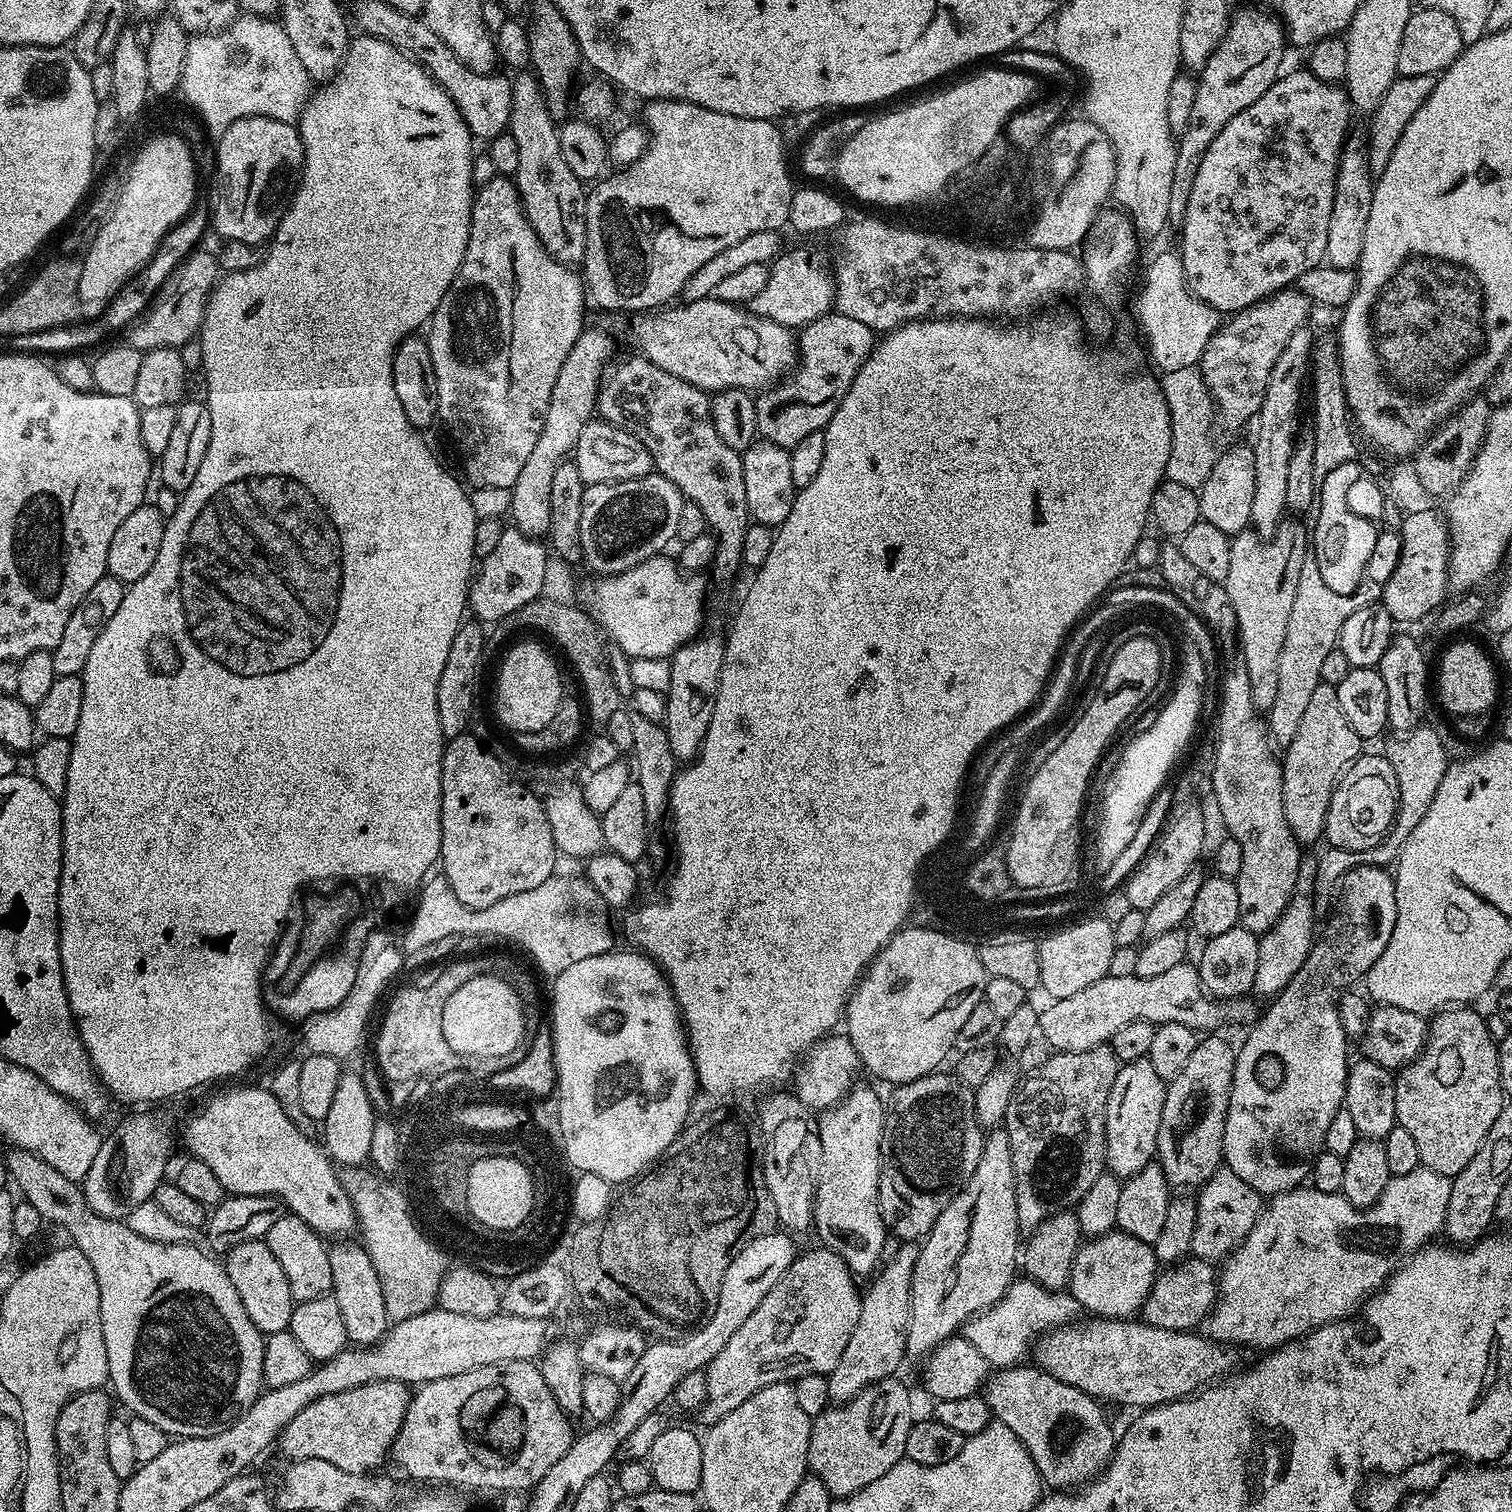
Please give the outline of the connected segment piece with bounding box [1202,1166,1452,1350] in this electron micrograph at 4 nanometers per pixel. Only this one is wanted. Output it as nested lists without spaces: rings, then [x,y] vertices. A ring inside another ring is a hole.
[[[1419,1166],[1411,1170],[1405,1176],[1393,1176],[1389,1180],[1382,1198],[1373,1208],[1355,1208],[1351,1202],[1340,1192],[1319,1192],[1317,1188],[1311,1186],[1301,1186],[1291,1188],[1289,1192],[1279,1192],[1278,1195],[1271,1197],[1261,1207],[1260,1214],[1253,1224],[1253,1228],[1246,1234],[1245,1238],[1230,1255],[1223,1261],[1218,1272],[1218,1295],[1216,1304],[1208,1317],[1204,1319],[1202,1332],[1207,1339],[1213,1342],[1227,1344],[1229,1346],[1241,1346],[1245,1344],[1248,1348],[1264,1348],[1260,1350],[1271,1350],[1279,1348],[1282,1344],[1288,1344],[1292,1340],[1299,1340],[1308,1335],[1323,1324],[1331,1324],[1333,1320],[1342,1320],[1351,1317],[1359,1309],[1360,1305],[1379,1292],[1384,1287],[1388,1277],[1407,1261],[1413,1252],[1423,1248],[1435,1241],[1441,1235],[1446,1218],[1446,1206],[1450,1206],[1450,1190],[1452,1181],[1447,1176],[1438,1174],[1434,1170]]]

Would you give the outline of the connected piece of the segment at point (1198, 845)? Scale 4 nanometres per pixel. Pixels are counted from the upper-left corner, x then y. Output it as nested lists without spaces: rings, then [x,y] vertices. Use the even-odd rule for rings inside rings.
[[[1203,807],[1198,812],[1184,812],[1184,816],[1180,816],[1180,820],[1172,824],[1172,828],[1168,827],[1168,836],[1164,835],[1164,840],[1155,840],[1140,864],[1133,867],[1123,881],[1122,890],[1126,898],[1130,898],[1132,908],[1143,913],[1150,910],[1150,906],[1154,906],[1154,902],[1158,902],[1158,898],[1162,898],[1166,890],[1178,886],[1178,882],[1182,882],[1182,878],[1186,878],[1186,874],[1201,863],[1199,860],[1204,852],[1205,820],[1206,812]]]

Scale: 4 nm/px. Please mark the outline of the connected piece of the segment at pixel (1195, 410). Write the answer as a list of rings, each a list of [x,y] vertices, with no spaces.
[[[1199,367],[1184,370],[1170,370],[1159,377],[1158,387],[1162,390],[1166,406],[1170,410],[1170,462],[1166,462],[1165,477],[1181,486],[1199,489],[1202,482],[1210,474],[1218,455],[1218,447],[1212,441],[1212,416],[1214,420],[1214,401],[1208,392],[1206,382],[1202,378]]]

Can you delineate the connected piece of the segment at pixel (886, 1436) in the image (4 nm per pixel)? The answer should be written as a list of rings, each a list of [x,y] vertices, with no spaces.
[[[896,1378],[878,1381],[876,1384],[869,1385],[858,1393],[852,1400],[844,1403],[837,1403],[830,1406],[821,1416],[815,1417],[812,1421],[812,1429],[810,1430],[810,1450],[808,1451],[808,1467],[811,1475],[817,1476],[822,1482],[822,1486],[826,1486],[826,1490],[833,1498],[847,1498],[853,1496],[858,1490],[862,1490],[866,1486],[870,1486],[870,1482],[874,1482],[874,1478],[882,1478],[882,1474],[886,1474],[886,1470],[894,1467],[899,1460],[905,1459],[904,1451],[906,1450],[906,1438],[910,1434],[914,1423],[914,1415],[912,1416],[912,1396],[908,1393],[908,1388],[904,1384],[899,1384]]]

